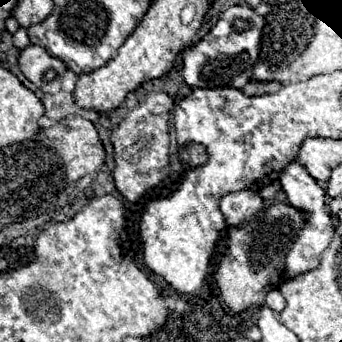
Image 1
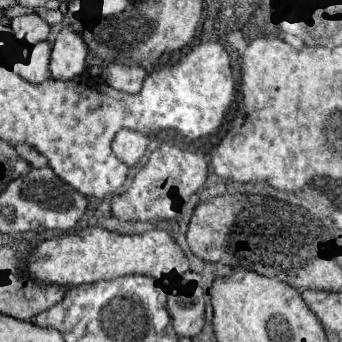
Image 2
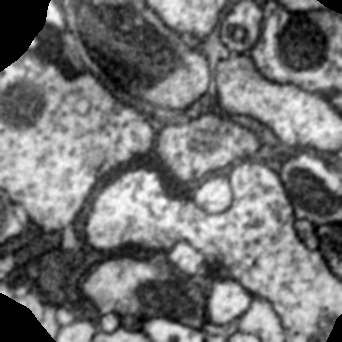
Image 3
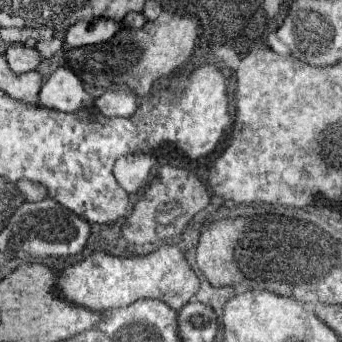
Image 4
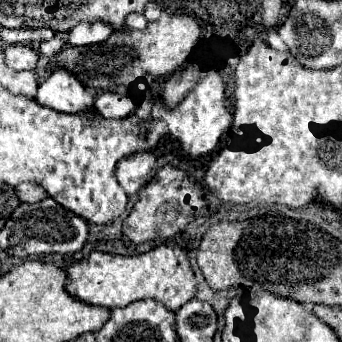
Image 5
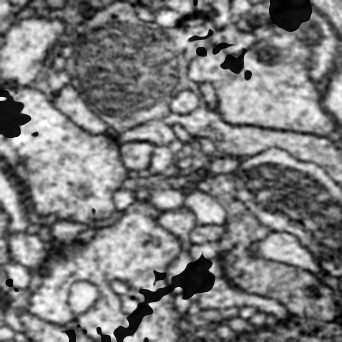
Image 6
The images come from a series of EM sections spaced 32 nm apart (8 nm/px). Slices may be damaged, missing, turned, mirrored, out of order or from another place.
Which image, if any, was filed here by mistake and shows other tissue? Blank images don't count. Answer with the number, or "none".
6

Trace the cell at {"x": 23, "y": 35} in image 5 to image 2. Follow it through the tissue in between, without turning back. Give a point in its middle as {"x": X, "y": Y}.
{"x": 31, "y": 1}

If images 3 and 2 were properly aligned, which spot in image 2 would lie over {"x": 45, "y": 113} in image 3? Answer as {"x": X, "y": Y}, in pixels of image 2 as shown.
{"x": 317, "y": 138}

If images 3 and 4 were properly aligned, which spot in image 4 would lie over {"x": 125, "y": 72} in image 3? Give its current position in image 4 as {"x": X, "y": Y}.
{"x": 272, "y": 227}

